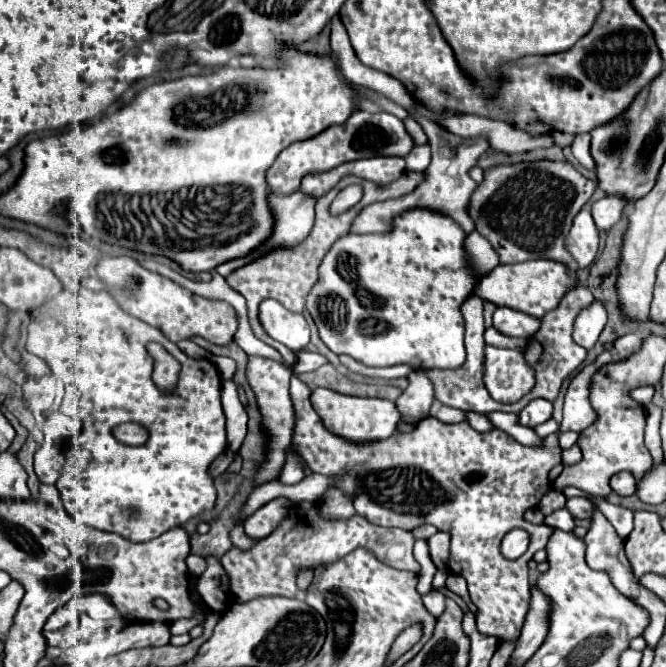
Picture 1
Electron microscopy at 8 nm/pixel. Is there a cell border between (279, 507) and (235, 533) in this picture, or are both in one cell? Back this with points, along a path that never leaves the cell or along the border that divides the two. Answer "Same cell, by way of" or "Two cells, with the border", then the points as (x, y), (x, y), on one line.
Two cells, with the border (242, 523), (245, 533), (247, 534), (247, 537), (250, 537), (252, 540), (258, 542)

